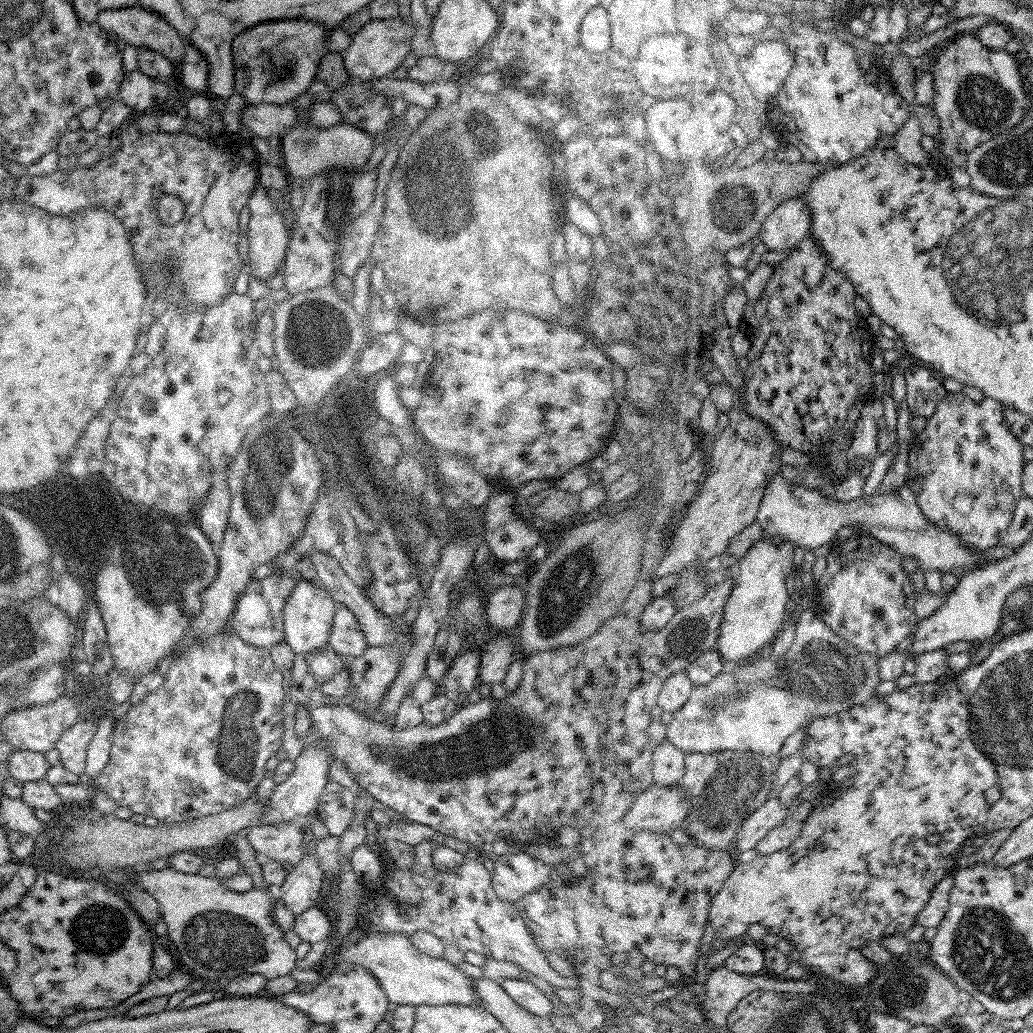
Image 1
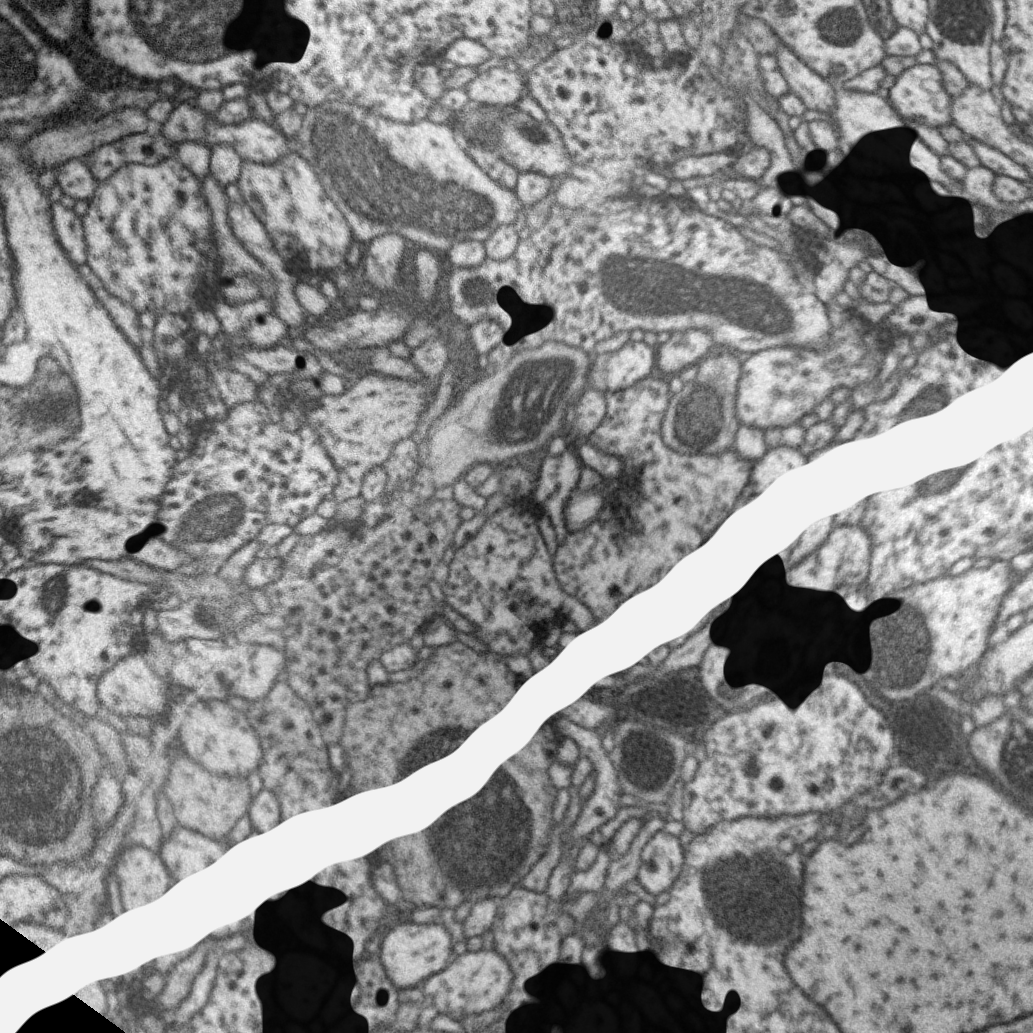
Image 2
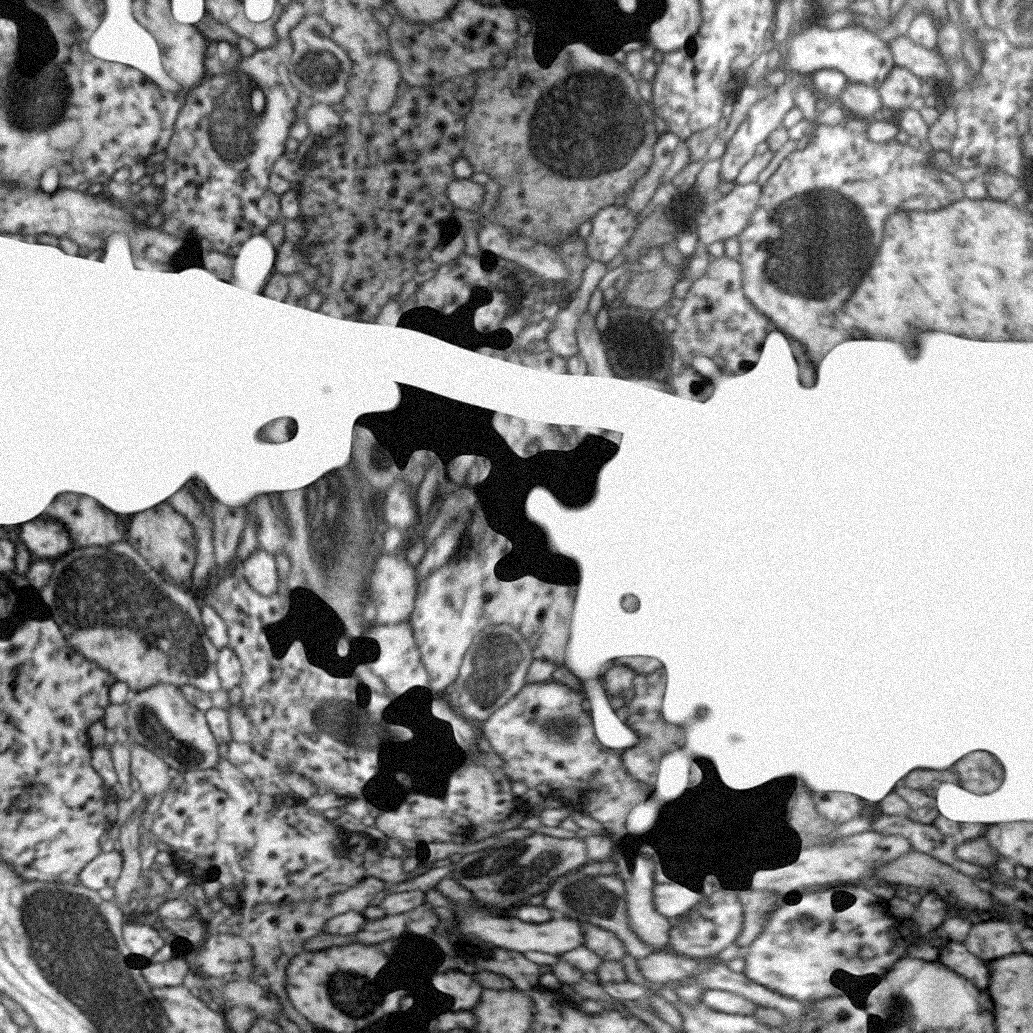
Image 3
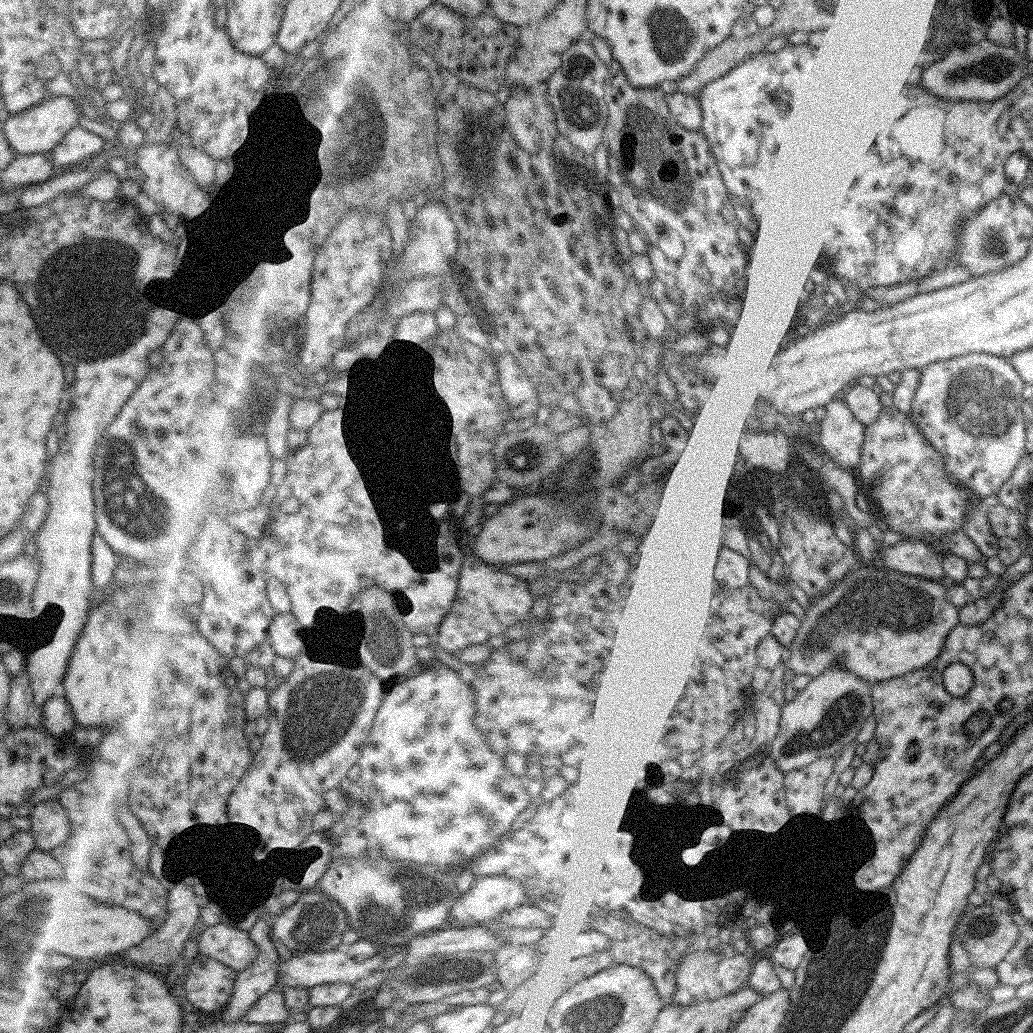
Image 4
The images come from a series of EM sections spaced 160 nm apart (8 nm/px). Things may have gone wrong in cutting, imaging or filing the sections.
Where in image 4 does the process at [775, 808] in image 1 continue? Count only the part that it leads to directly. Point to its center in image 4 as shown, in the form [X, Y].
[805, 791]

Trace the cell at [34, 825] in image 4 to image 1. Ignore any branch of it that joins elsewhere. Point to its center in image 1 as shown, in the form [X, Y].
[70, 746]

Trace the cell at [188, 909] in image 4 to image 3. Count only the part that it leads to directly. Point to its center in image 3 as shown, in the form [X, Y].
[759, 902]

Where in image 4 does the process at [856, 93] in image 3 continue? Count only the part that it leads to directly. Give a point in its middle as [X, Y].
[28, 170]

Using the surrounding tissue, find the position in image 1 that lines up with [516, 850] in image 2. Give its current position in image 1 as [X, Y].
[405, 172]

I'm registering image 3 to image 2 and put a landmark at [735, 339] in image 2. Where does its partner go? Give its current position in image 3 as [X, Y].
[470, 733]

